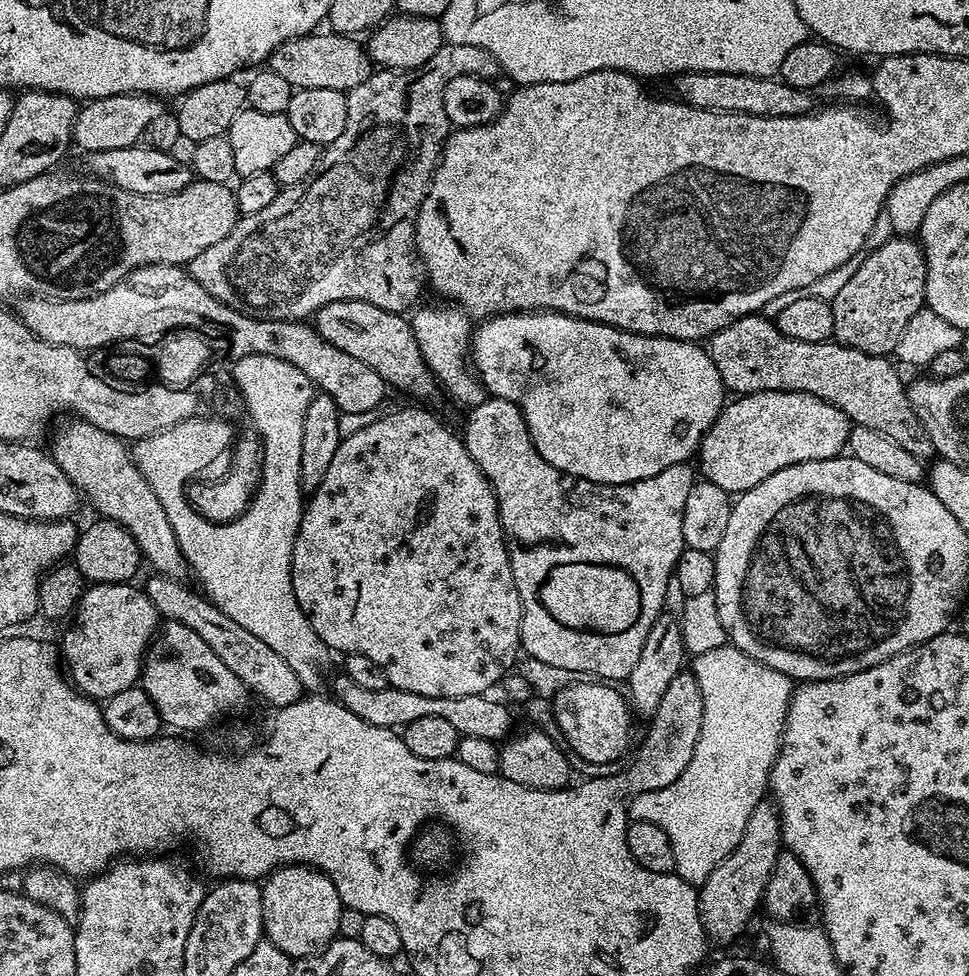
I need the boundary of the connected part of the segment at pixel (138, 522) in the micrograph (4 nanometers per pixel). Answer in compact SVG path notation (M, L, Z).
M79 418L69 421L69 424L57 430L50 447L50 454L62 466L62 474L70 478L81 497L85 501L89 500L100 511L99 515L103 519L121 524L132 535L140 547L141 557L147 567L148 564L152 567L153 573L173 578L183 577L186 565L174 534L174 526L170 518L166 518L166 510L162 510L158 494L154 494L150 482L146 482L132 460L129 445L106 430L98 430L98 426L90 422Z

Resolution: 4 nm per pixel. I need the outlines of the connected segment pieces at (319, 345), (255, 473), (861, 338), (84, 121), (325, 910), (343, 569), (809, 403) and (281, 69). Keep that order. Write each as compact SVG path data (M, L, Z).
M148 264L145 268L136 268L128 273L125 280L120 280L113 288L102 294L93 296L91 300L50 300L47 298L24 298L19 301L18 315L26 327L38 338L51 344L66 346L77 350L107 348L122 338L140 340L146 334L162 334L176 329L203 329L214 338L225 336L232 343L233 357L273 356L290 362L290 366L298 366L312 380L313 385L321 392L328 392L330 398L346 414L365 414L381 407L386 385L384 380L366 362L358 362L358 358L350 358L346 350L338 350L338 346L330 346L326 338L316 333L311 323L299 320L258 320L218 302L203 286L195 280L187 267L179 264Z
M254 427L247 429L248 436L240 436L240 432L233 430L229 437L222 442L222 446L218 447L220 458L224 458L220 462L220 472L222 478L214 484L208 486L208 464L203 463L202 466L185 472L182 482L182 495L184 505L187 505L188 511L192 514L206 514L210 518L222 520L222 518L230 518L234 514L238 514L242 508L250 508L252 504L246 504L248 496L252 488L254 488L254 480L261 478L264 472L264 440L260 437L260 432Z
M897 235L884 245L871 249L860 261L853 278L831 300L835 343L866 354L888 356L895 353L906 322L925 307L926 262L924 249L915 239Z
M143 92L114 94L106 98L87 101L77 111L72 127L72 144L80 147L84 154L102 150L122 150L141 143L140 135L163 114L164 108L159 99Z
M285 866L275 876L276 884L265 883L261 887L264 926L269 933L276 932L274 942L279 948L285 949L289 956L296 958L316 955L338 936L342 905L334 882L330 882L324 872L307 866L292 869Z
M400 408L397 412L388 412L386 414L384 412L378 416L376 421L362 430L358 430L356 434L341 439L338 451L335 452L333 460L330 461L330 467L326 469L326 478L322 478L322 486L318 486L318 490L307 497L304 506L304 517L300 520L300 529L296 535L294 550L292 551L292 585L294 586L294 598L298 598L298 606L306 614L310 626L314 626L318 638L322 638L322 642L328 645L329 649L336 651L337 648L340 654L366 654L366 658L378 662L378 666L382 666L382 670L386 670L386 678L391 687L398 690L410 690L410 694L426 694L430 698L458 698L466 694L487 693L489 691L487 688L494 687L507 674L508 667L512 663L514 663L513 665L517 663L516 651L519 653L522 648L520 619L524 613L524 607L520 605L520 595L514 586L514 574L508 557L508 541L504 539L504 527L500 525L498 502L494 490L482 474L480 467L474 462L474 458L470 458L463 439L457 433L455 436L438 417L431 416L430 413L423 412L420 408Z
M755 392L733 400L725 403L698 449L699 475L729 494L750 490L786 466L829 460L848 447L846 414L822 398L801 392Z
M331 30L296 36L285 44L279 44L268 57L266 64L271 72L286 78L293 90L338 90L345 94L354 90L354 86L362 86L362 82L366 82L366 78L374 71L367 47L359 39Z

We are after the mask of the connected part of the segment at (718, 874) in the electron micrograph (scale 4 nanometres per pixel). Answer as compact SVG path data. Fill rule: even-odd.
M760 801L746 824L737 848L716 869L710 871L704 884L699 885L700 921L709 941L728 944L743 934L756 908L758 912L761 907L766 882L781 850L779 812L771 801Z

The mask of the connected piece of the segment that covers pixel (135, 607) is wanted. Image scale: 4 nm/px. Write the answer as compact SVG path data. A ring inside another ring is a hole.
M135 583L85 587L74 619L64 632L64 652L62 648L62 660L76 691L97 702L107 702L111 696L120 696L122 690L133 687L141 679L148 645L161 620L154 602Z

